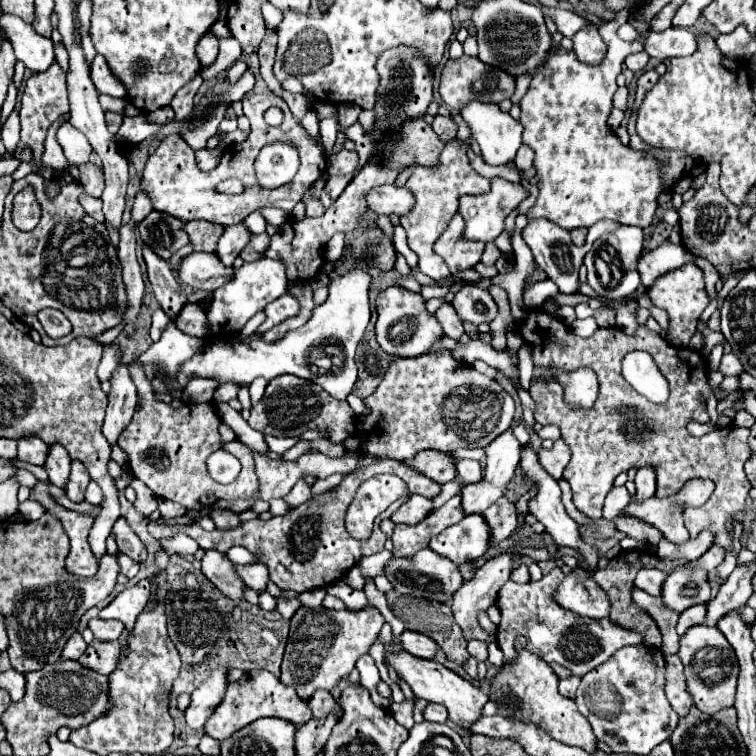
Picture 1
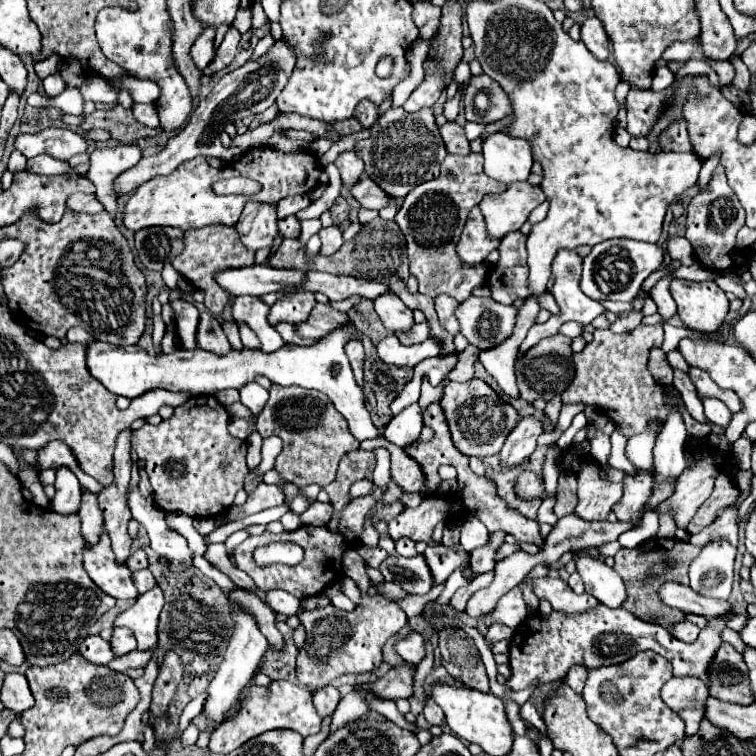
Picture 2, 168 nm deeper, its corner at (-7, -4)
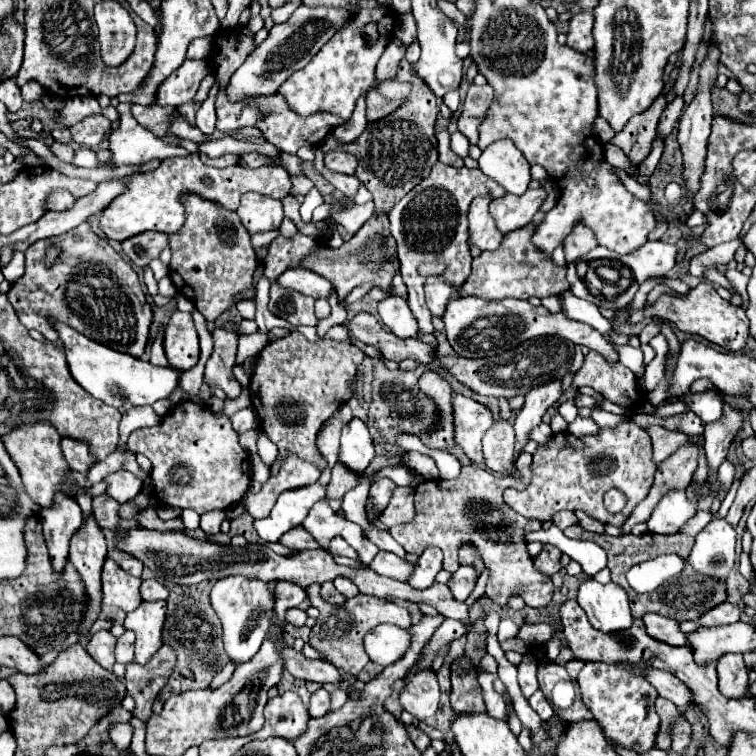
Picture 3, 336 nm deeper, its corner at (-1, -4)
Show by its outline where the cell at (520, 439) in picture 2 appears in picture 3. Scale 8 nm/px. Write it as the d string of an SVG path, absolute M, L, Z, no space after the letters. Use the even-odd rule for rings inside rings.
M549 382L549 386L541 386L541 390L531 390L525 396L525 406L519 410L513 428L517 442L521 446L527 444L529 432L541 424L545 410L561 398L561 382Z

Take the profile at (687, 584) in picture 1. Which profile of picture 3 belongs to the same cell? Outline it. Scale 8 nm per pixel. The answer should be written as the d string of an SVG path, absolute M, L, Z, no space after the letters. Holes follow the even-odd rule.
M711 520L695 536L695 546L693 546L687 562L693 566L695 572L725 582L729 572L731 572L731 568L733 568L733 562L735 562L735 530L725 520Z

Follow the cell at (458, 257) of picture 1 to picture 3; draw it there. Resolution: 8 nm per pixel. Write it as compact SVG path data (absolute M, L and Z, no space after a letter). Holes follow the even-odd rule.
M475 198L469 206L469 246L477 246L479 250L497 250L503 238L489 216L489 202L491 198Z

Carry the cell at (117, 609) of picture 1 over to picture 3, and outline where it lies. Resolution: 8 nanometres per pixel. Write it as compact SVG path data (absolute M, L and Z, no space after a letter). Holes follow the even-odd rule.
M165 600L141 602L139 608L127 614L123 626L135 632L135 660L145 664L161 646L161 628L165 620Z

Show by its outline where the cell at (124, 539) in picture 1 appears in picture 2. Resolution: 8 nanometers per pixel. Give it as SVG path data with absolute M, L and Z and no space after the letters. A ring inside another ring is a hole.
M143 550L133 552L133 554L127 558L127 566L129 566L133 572L147 568L147 554L145 554Z

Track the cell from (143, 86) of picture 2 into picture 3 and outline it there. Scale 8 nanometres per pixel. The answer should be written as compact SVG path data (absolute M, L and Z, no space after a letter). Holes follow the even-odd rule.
M185 60L177 72L173 72L165 82L161 82L155 94L155 104L159 106L181 106L193 100L199 82L213 72L211 60Z

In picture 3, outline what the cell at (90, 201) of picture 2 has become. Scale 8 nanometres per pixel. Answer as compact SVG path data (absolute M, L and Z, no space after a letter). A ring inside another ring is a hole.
M53 190L47 200L47 210L69 210L75 204L75 198L67 190Z

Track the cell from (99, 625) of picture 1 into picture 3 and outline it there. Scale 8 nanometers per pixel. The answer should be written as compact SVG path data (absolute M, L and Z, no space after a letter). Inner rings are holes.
M129 630L117 638L117 646L115 646L117 662L121 664L133 662L133 642L135 642L135 634Z

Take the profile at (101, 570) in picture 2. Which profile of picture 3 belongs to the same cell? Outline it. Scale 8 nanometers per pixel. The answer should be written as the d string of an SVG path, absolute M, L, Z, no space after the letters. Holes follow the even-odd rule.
M111 556L105 558L103 572L101 572L101 584L103 584L101 586L103 604L119 606L125 612L131 612L141 604L141 596L139 596L141 578L125 574Z

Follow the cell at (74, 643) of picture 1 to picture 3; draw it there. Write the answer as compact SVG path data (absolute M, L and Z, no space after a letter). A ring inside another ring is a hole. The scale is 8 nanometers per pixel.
M99 630L95 632L87 642L85 642L85 650L89 652L89 656L101 664L103 668L113 668L115 664L115 656L113 656L113 648L115 648L115 636L111 636L111 632L107 630Z

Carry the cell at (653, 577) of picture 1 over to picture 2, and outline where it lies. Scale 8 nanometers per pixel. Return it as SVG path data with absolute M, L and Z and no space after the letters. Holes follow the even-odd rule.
M665 582L659 590L659 598L671 608L679 608L687 614L699 614L699 616L705 616L707 620L721 618L721 616L727 616L733 612L729 600L705 598L677 582Z

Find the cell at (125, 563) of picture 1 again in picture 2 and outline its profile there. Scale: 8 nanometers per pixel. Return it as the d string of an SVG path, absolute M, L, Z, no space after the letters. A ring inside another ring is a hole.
M149 570L133 572L133 580L135 580L135 586L137 586L139 594L145 594L147 590L151 590L151 588L157 586L157 580L155 580L155 576Z

